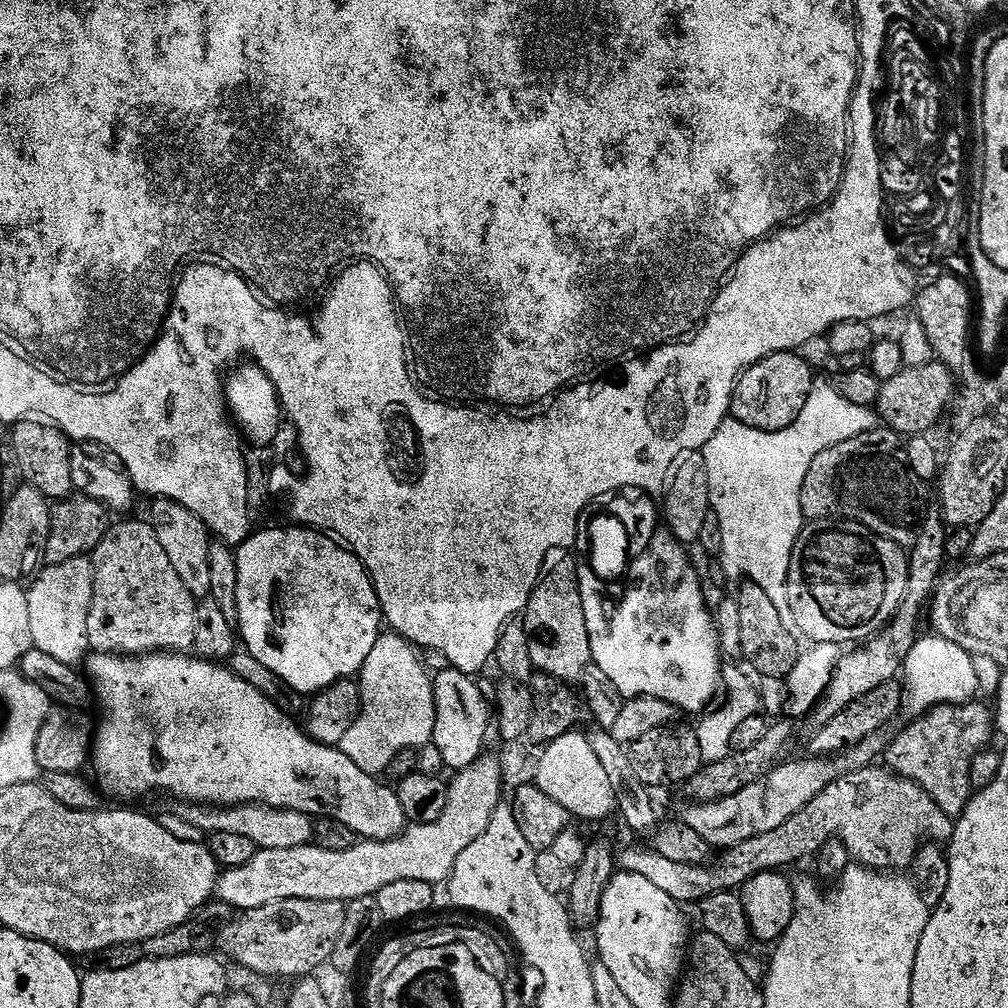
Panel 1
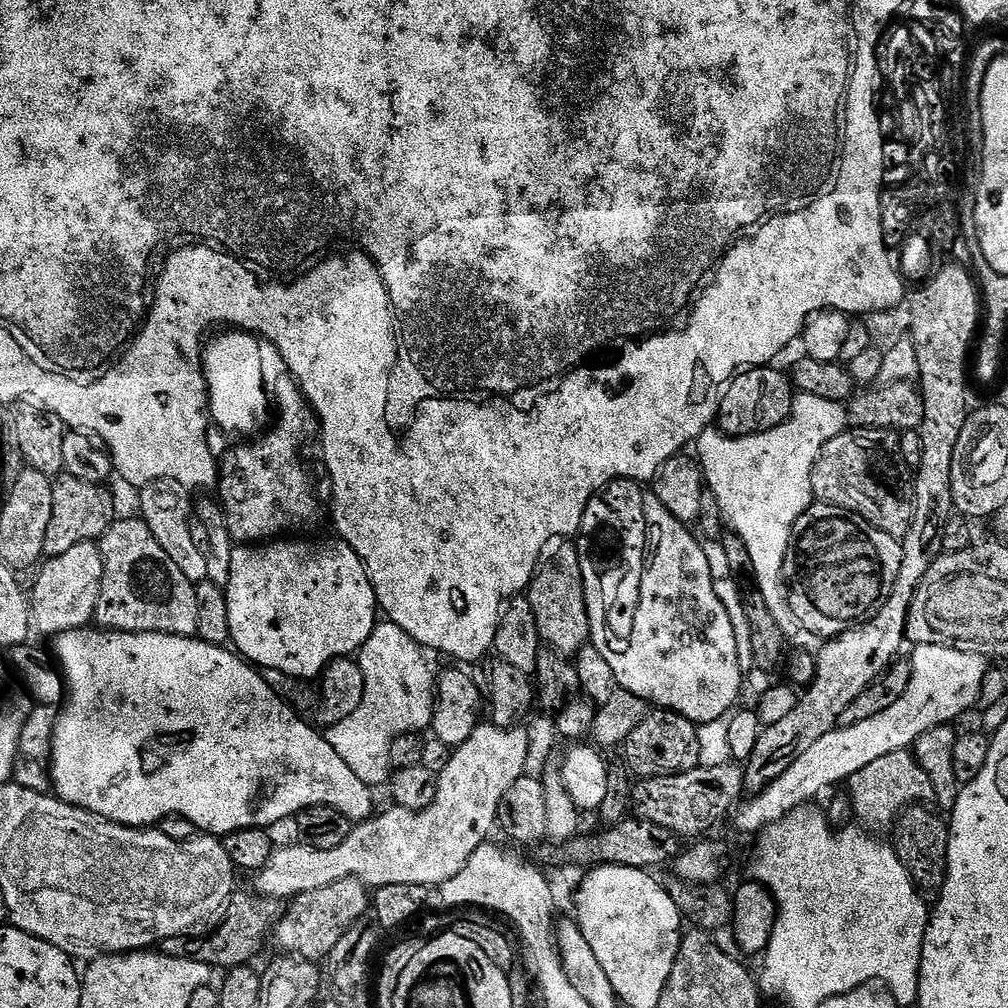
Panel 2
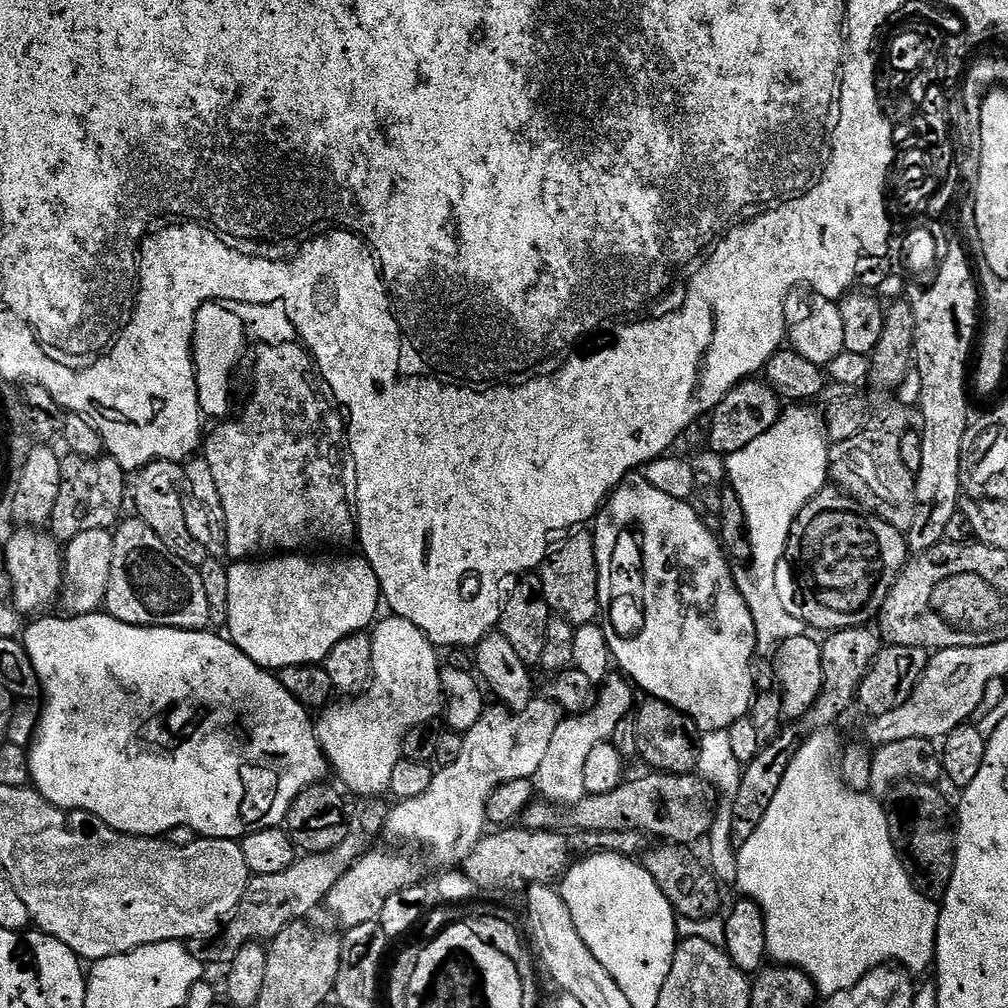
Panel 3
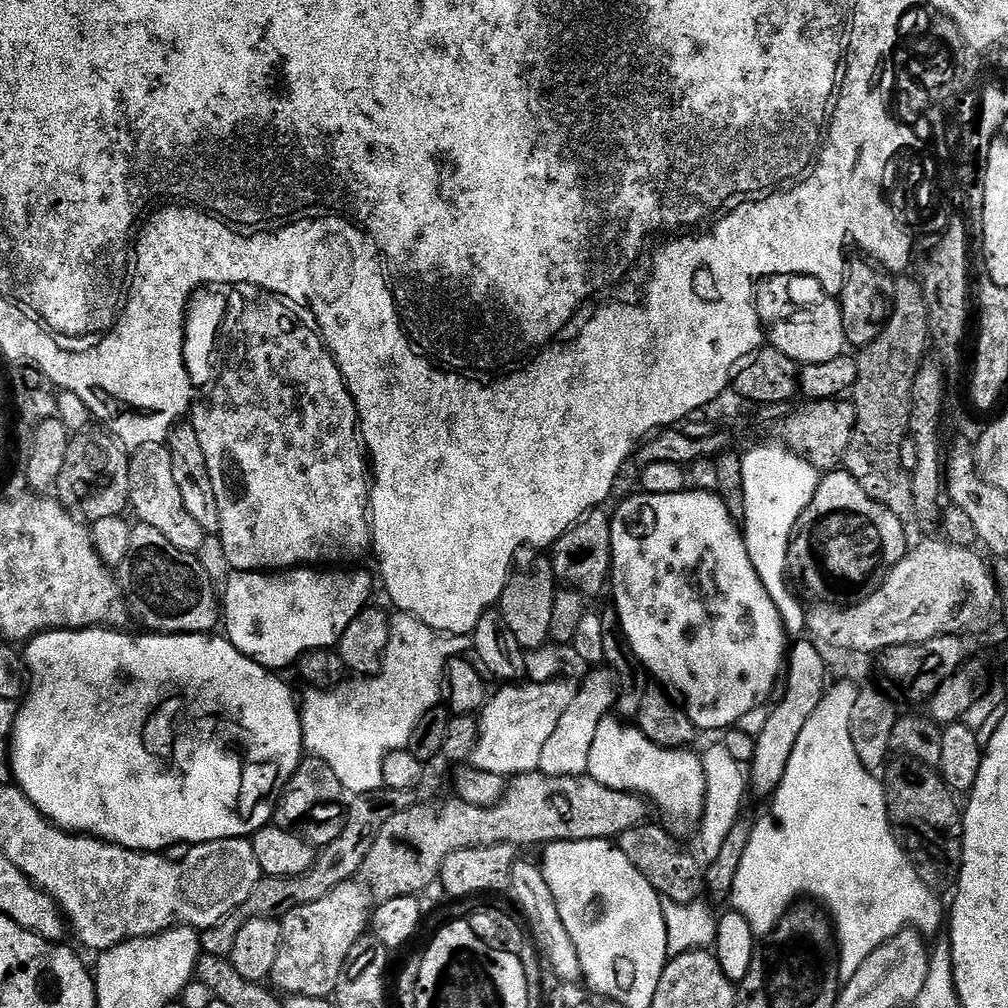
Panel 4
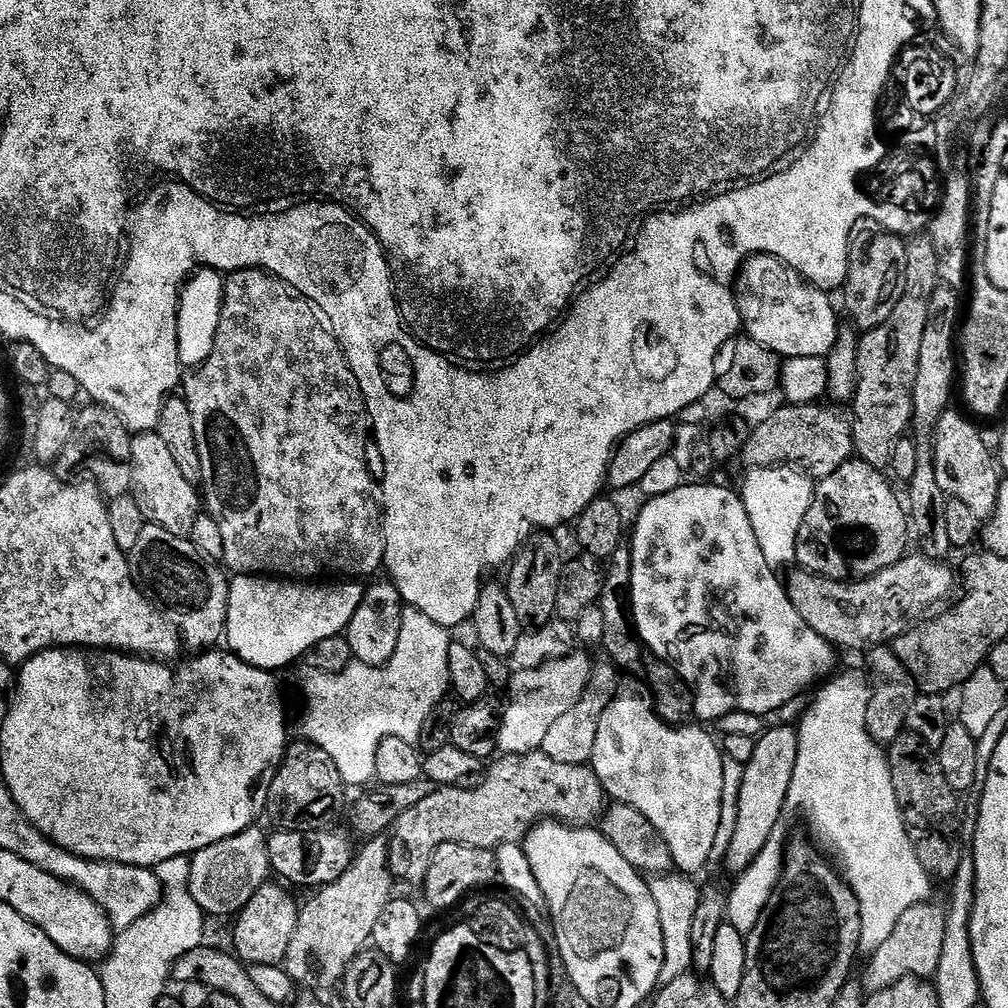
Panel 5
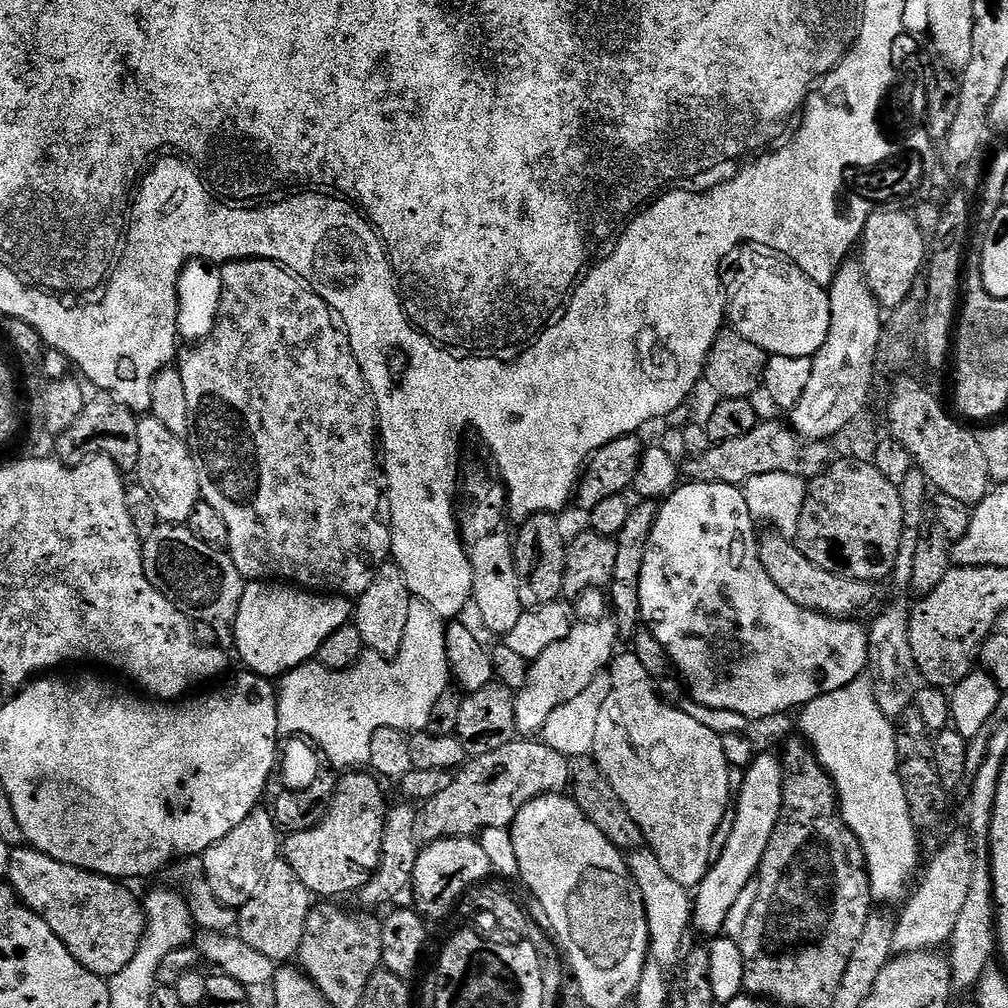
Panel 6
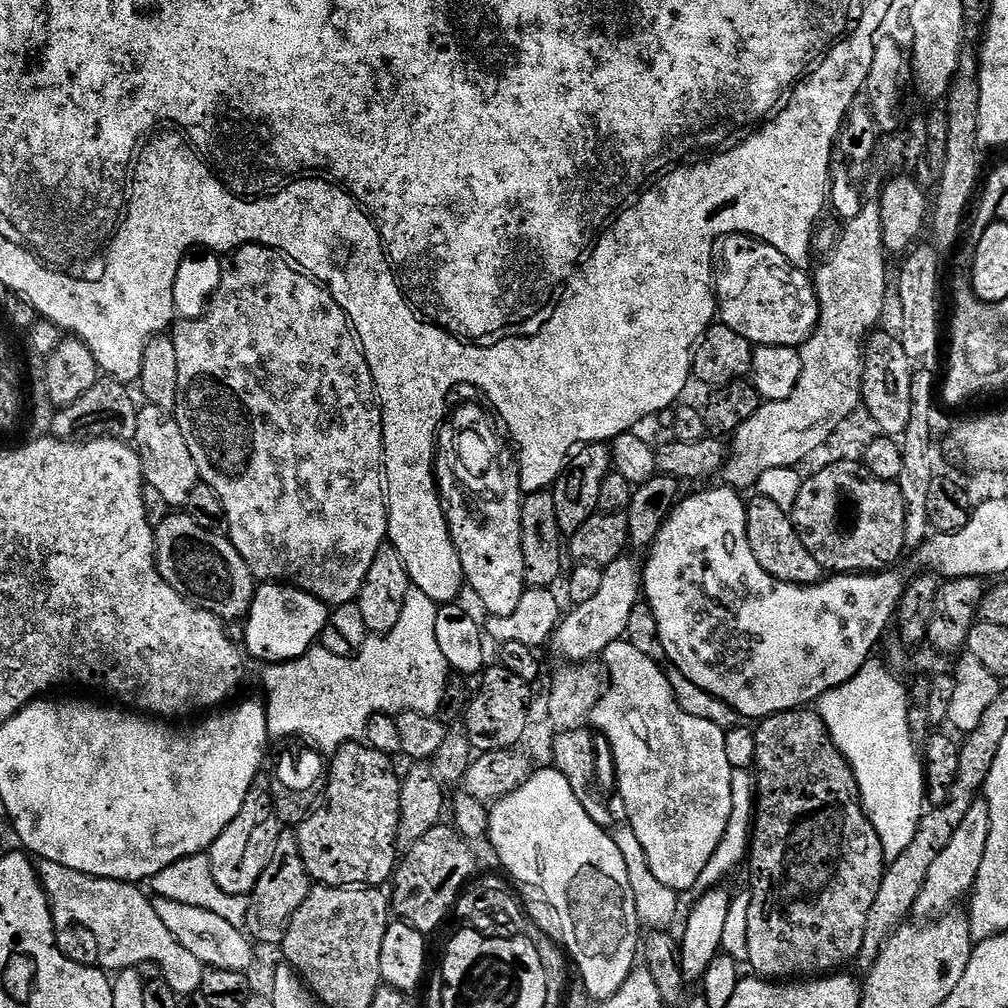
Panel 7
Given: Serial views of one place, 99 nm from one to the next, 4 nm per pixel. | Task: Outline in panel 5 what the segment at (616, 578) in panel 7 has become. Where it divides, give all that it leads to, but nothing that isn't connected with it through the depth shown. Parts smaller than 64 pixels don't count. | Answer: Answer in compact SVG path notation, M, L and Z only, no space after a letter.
M577 650L566 658L551 660L534 670L513 671L506 689L508 705L502 708L502 719L495 733L496 746L501 753L521 756L543 749L546 734L554 727L554 722L558 722L562 714L570 714L570 710L574 710L590 682L594 660L583 651Z

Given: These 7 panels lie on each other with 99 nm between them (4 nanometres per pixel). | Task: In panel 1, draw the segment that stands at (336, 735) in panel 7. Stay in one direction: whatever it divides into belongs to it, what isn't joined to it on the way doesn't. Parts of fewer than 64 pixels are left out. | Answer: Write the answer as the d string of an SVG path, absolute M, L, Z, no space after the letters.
M382 634L358 673L360 712L338 747L366 774L379 777L387 773L394 754L407 748L419 750L432 742L436 717L434 676L419 655L423 656L404 637Z

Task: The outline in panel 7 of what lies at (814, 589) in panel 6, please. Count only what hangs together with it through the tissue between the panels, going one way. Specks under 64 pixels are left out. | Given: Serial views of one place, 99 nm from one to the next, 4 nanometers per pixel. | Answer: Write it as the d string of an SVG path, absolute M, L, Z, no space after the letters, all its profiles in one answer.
M759 494L753 495L753 500L749 499L746 504L746 534L750 538L750 550L754 550L754 558L758 558L758 566L766 570L775 580L781 580L787 584L818 584L822 579L822 569L818 562L814 562L814 554L802 546L802 538L796 532L796 527L792 525L791 515L786 511L785 505L777 506L770 502L770 498Z

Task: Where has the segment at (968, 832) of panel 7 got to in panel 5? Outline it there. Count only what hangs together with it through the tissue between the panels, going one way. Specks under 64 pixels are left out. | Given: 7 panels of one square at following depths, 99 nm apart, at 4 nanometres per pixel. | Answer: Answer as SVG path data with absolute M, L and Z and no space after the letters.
M929 902L910 906L902 918L898 918L898 926L894 926L890 938L878 946L878 950L867 957L868 969L862 975L862 983L869 993L881 992L883 988L894 986L907 976L917 978L935 977L938 961L942 958L942 938L946 938L946 918L948 913L943 903Z

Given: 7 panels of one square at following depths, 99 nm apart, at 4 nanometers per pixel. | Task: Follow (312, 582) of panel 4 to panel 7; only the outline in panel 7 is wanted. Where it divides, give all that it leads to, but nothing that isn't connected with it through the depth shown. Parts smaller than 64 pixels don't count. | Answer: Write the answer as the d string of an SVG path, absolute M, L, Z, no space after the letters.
M264 582L257 587L252 605L243 621L247 655L261 660L261 665L284 664L304 656L323 637L328 624L329 605L290 584Z

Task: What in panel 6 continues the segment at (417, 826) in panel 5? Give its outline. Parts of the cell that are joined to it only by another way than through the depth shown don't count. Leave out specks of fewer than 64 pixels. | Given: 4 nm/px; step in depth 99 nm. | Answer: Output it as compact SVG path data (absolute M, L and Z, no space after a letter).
M536 738L512 739L490 754L471 757L453 775L450 786L446 786L442 794L434 794L434 798L423 801L418 816L419 835L431 842L446 836L472 838L489 828L507 829L522 806L540 796L563 793L571 779L569 757L558 754L558 750L550 750L550 746Z

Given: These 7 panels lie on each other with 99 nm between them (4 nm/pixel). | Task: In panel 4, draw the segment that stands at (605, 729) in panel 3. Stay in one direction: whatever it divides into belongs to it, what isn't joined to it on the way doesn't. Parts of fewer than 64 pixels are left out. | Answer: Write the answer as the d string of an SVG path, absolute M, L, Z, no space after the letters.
M596 666L589 671L585 680L579 681L566 714L558 722L554 734L542 749L542 762L539 771L548 776L582 776L588 771L590 750L594 746L594 734L598 726L617 707L618 679L608 666Z

